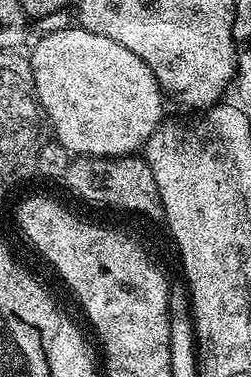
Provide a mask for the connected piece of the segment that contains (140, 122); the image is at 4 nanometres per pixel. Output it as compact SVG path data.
M78 24L68 29L44 33L41 38L43 39L39 43L36 41L30 47L32 50L29 61L35 80L35 91L53 131L54 141L75 156L125 158L138 155L165 118L165 91L159 87L149 64L145 64L141 56L133 56L129 48L121 48L117 40L109 40L109 36L97 36L97 32L89 32Z

